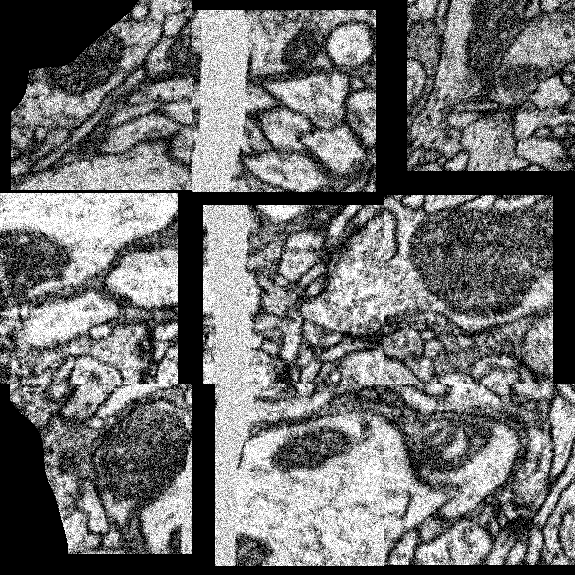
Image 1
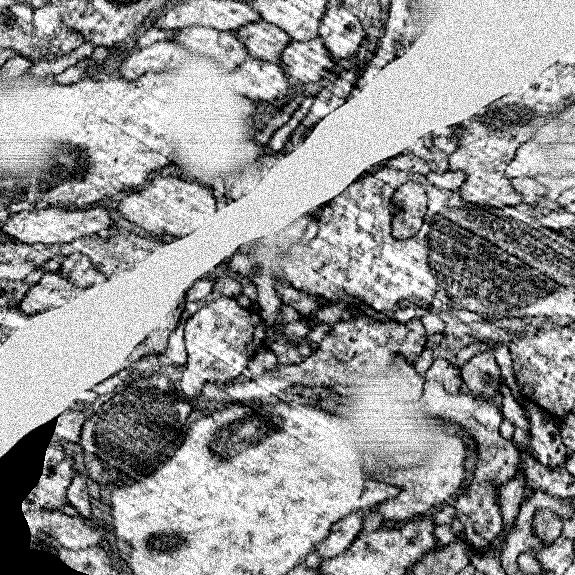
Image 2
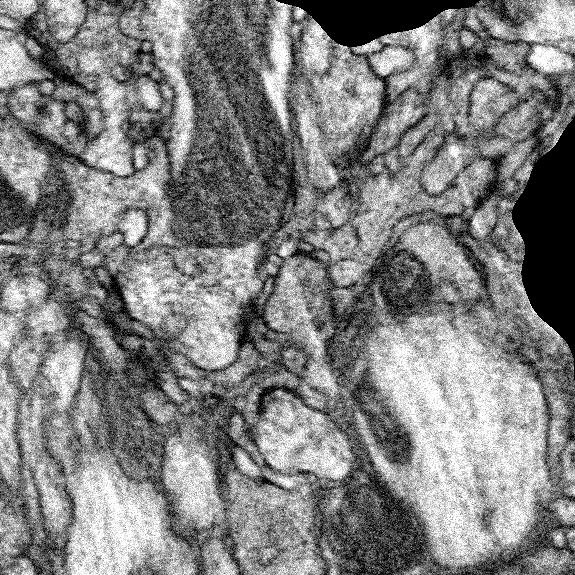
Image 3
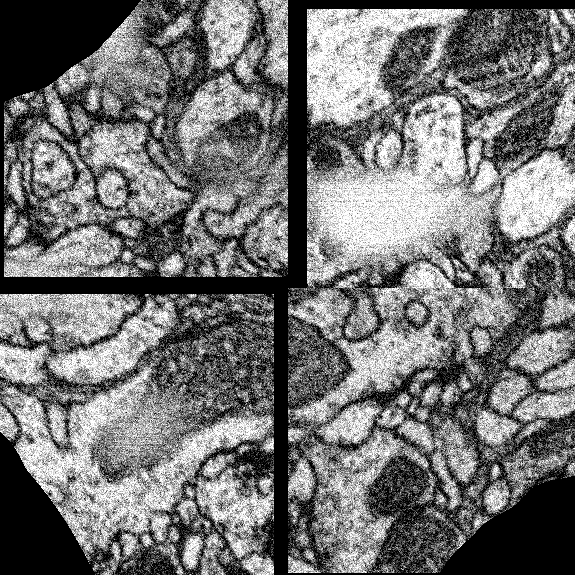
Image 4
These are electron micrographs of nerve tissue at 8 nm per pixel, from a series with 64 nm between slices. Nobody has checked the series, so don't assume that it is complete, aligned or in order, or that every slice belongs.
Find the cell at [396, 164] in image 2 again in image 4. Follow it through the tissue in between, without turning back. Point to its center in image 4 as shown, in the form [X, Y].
[402, 398]

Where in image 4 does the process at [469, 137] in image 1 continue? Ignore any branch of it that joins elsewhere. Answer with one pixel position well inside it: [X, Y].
[365, 492]

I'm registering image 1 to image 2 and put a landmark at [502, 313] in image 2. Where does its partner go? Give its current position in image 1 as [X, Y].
[506, 316]

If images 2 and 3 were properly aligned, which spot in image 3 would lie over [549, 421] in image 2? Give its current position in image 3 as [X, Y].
[389, 107]

